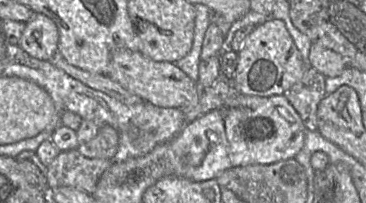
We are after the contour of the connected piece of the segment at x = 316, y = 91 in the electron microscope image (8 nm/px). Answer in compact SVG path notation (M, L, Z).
M308 67L303 78L284 93L290 104L300 115L306 130L317 130L317 109L327 95L326 77L312 67Z

